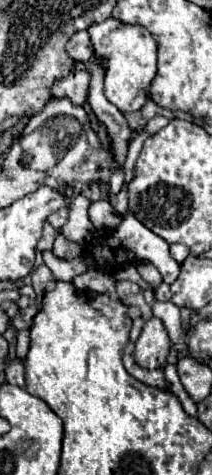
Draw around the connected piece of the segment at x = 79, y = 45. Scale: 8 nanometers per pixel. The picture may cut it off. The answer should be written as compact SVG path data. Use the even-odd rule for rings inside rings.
M77 31L77 33L69 39L69 43L67 43L67 53L69 53L71 59L87 63L87 61L93 57L89 33L87 33L87 31Z

